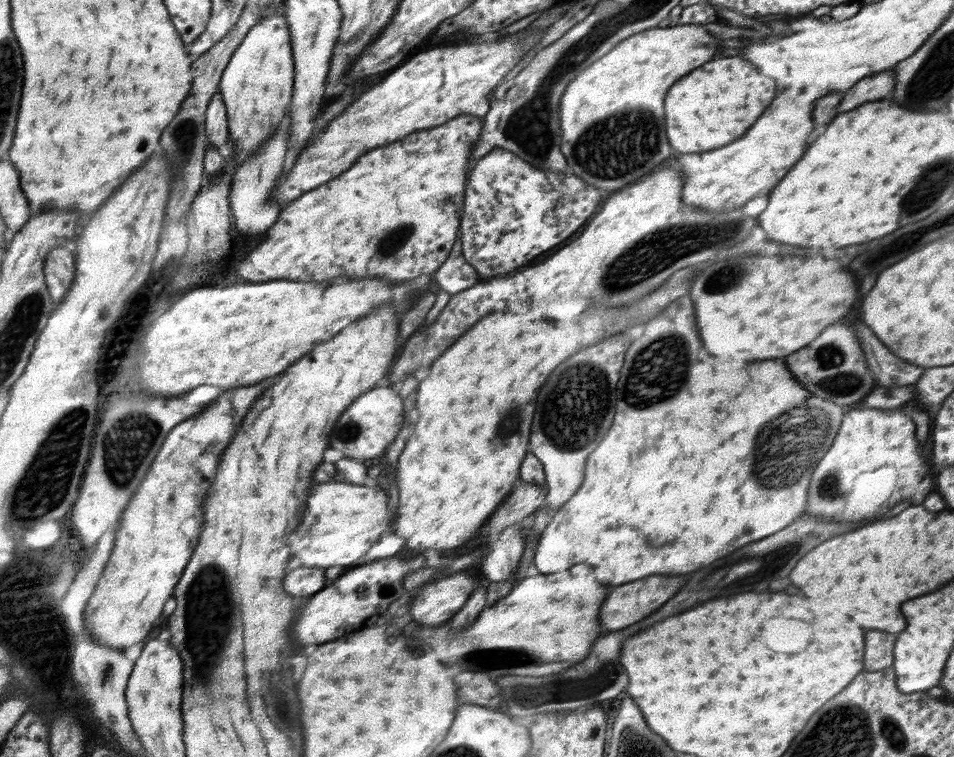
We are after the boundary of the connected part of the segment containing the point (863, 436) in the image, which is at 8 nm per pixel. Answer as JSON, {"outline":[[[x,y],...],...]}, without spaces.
{"outline":[[[860,408],[846,413],[830,452],[816,466],[810,480],[808,506],[804,513],[826,522],[876,520],[878,516],[884,516],[886,512],[890,512],[902,500],[910,500],[914,504],[924,502],[924,498],[932,490],[932,482],[934,480],[930,474],[928,456],[922,454],[922,446],[916,440],[916,424],[898,410]]]}

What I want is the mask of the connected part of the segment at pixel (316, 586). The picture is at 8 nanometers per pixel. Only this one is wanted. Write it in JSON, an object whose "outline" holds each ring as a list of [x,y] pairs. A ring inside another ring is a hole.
{"outline":[[[300,566],[284,578],[282,586],[294,598],[314,594],[326,587],[324,586],[324,570],[325,568]]]}

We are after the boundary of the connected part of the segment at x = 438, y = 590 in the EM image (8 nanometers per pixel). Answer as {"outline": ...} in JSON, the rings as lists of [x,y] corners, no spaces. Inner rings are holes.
{"outline":[[[468,574],[448,576],[432,586],[424,586],[412,602],[410,614],[416,622],[436,626],[450,620],[466,604],[476,588],[476,578]]]}

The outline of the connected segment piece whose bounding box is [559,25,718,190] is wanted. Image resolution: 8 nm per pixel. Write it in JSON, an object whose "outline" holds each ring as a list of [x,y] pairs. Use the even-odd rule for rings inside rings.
{"outline":[[[672,26],[652,28],[620,42],[610,54],[596,60],[588,70],[583,70],[566,88],[560,99],[559,115],[562,128],[562,154],[568,160],[572,172],[584,182],[618,190],[626,184],[650,174],[658,164],[672,156],[672,148],[666,138],[664,122],[664,98],[668,88],[694,68],[710,62],[718,52],[718,40],[702,26]]]}

